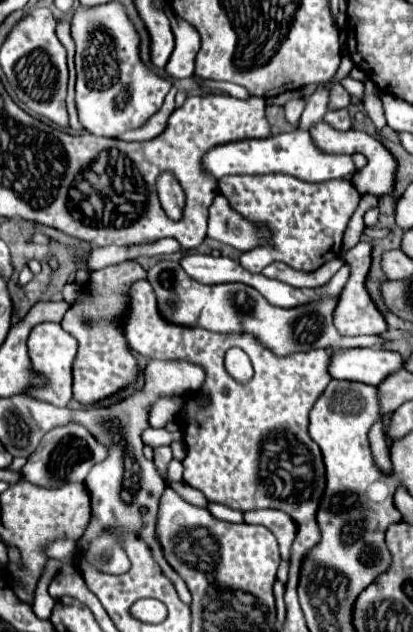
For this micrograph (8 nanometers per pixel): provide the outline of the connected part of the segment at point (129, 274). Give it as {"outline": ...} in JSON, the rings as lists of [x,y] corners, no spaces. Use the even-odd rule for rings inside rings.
{"outline":[[[123,261],[99,271],[93,271],[89,275],[89,297],[81,299],[81,303],[75,303],[65,313],[61,327],[73,335],[79,343],[77,359],[73,365],[73,399],[83,405],[95,405],[121,389],[133,385],[139,377],[137,359],[133,357],[127,339],[122,331],[122,318],[129,311],[129,287],[145,279],[147,271],[137,261]],[[83,331],[83,339],[81,339]]]}

